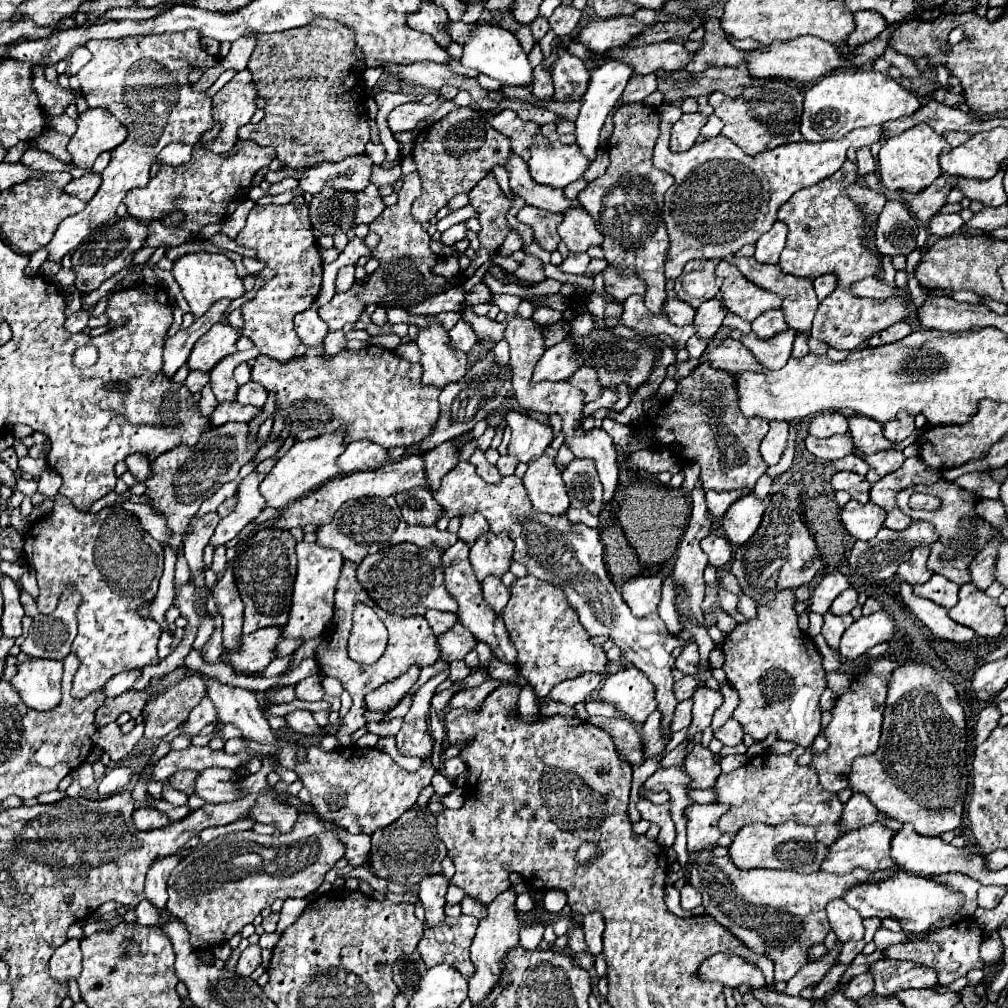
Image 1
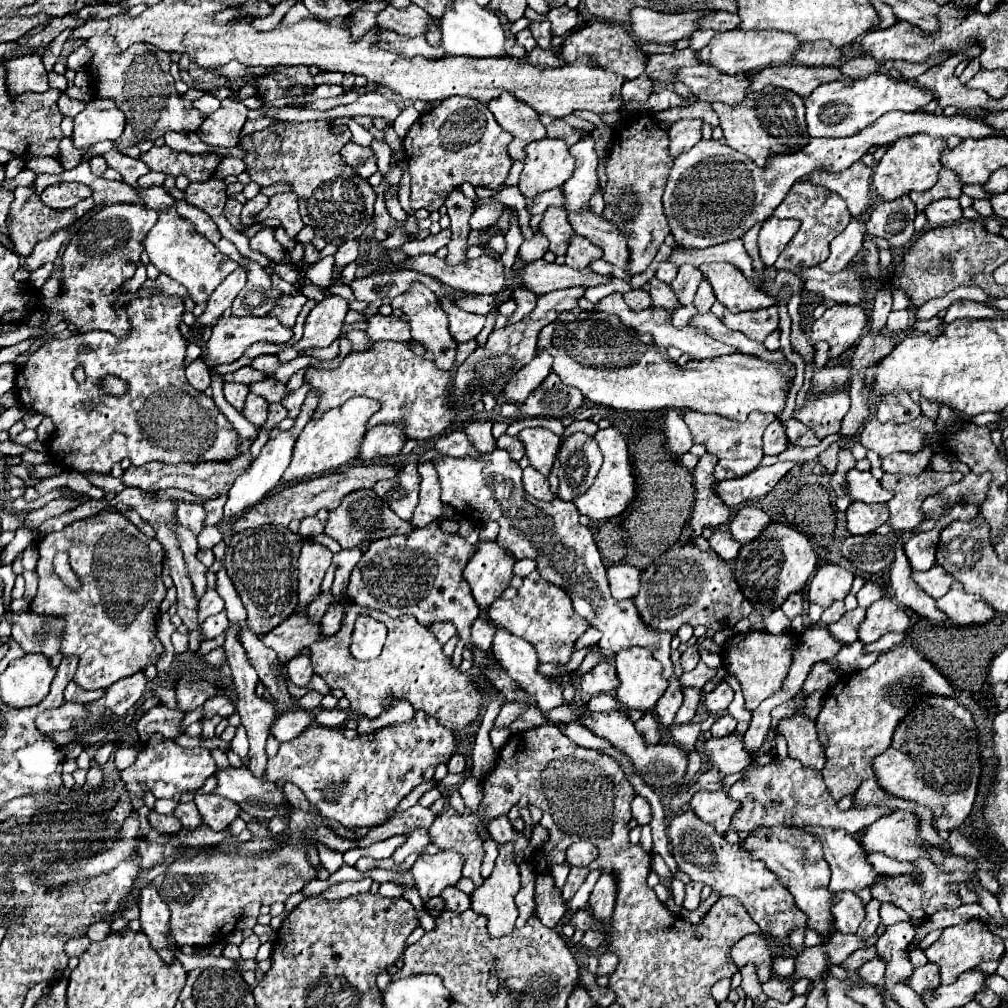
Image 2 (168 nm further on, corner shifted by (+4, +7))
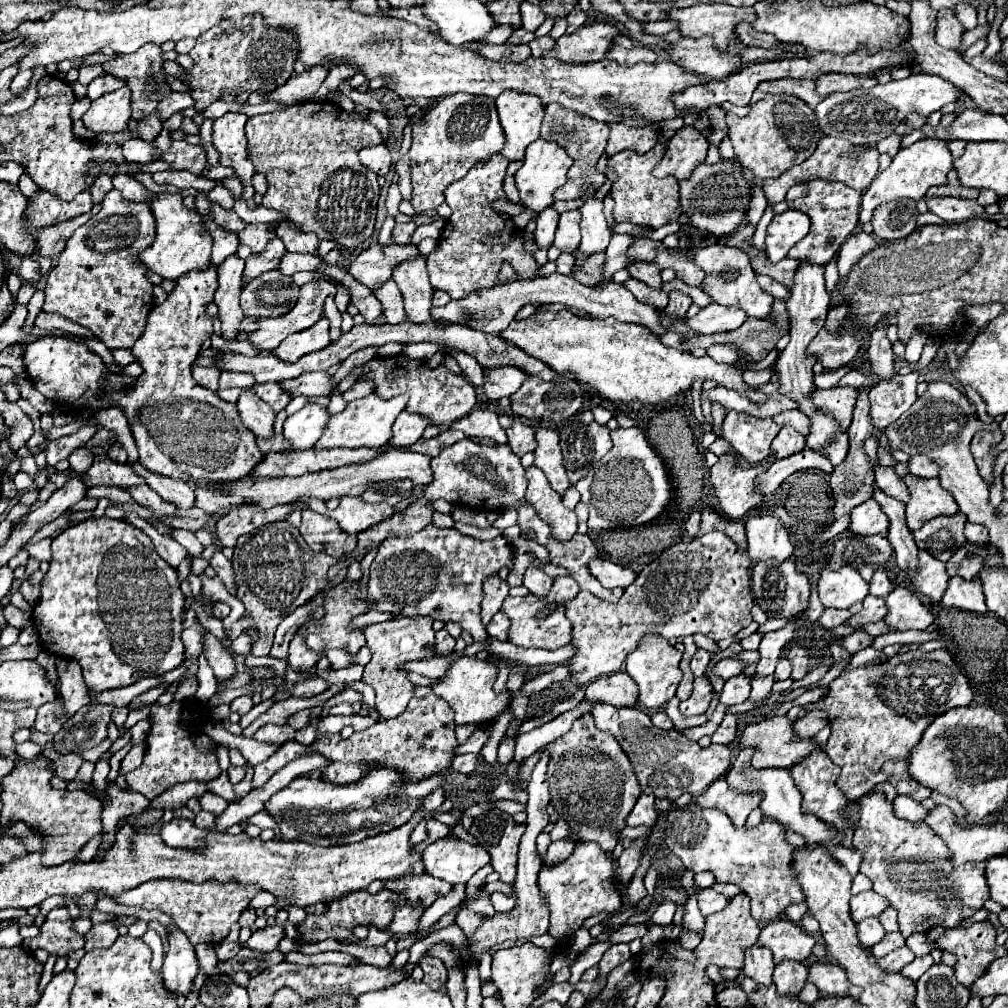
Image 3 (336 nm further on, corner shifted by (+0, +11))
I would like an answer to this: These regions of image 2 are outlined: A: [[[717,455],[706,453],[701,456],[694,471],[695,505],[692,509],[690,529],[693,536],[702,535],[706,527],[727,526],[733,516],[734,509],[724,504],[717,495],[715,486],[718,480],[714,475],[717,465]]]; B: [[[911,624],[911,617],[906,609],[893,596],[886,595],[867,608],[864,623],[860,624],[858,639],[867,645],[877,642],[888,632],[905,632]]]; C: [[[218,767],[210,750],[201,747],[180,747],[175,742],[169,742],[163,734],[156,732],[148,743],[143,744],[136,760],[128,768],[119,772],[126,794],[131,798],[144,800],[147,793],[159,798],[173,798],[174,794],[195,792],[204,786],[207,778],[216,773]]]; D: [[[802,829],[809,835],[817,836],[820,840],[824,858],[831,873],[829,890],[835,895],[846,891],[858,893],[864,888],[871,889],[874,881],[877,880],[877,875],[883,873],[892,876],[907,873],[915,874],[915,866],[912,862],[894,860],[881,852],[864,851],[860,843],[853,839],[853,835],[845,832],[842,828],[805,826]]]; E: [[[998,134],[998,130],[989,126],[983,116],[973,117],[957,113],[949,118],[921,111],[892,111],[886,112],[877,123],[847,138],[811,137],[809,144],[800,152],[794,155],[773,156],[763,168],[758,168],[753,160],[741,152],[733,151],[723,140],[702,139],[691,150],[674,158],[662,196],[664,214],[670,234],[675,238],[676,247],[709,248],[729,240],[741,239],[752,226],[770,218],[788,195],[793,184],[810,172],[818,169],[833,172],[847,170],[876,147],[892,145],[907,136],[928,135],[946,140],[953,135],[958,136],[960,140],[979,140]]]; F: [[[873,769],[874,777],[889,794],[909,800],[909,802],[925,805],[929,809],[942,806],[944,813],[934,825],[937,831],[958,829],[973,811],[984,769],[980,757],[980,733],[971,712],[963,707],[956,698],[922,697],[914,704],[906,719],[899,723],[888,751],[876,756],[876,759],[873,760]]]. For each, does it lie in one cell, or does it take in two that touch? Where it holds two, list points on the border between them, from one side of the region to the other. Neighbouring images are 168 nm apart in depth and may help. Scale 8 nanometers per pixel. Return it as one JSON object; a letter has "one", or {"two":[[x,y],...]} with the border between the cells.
{"A":"one","B":"one","C":"one","D":{"two":[[864,851],[866,861],[878,874]]},"E":"one","F":"one"}

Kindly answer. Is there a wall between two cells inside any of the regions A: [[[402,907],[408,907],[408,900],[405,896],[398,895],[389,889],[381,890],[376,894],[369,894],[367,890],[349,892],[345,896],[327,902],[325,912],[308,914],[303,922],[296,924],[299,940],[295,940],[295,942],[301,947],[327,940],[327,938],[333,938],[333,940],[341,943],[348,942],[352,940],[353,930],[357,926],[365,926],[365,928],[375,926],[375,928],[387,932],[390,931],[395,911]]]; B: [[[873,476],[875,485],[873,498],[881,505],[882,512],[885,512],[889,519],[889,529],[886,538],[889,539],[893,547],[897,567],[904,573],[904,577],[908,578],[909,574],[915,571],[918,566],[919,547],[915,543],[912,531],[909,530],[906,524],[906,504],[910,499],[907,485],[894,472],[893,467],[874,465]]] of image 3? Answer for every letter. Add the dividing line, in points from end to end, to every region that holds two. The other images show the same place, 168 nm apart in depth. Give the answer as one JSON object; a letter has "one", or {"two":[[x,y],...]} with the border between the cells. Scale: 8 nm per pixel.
{"A":"one","B":{"two":[[875,486],[886,495],[894,497],[905,505]]}}

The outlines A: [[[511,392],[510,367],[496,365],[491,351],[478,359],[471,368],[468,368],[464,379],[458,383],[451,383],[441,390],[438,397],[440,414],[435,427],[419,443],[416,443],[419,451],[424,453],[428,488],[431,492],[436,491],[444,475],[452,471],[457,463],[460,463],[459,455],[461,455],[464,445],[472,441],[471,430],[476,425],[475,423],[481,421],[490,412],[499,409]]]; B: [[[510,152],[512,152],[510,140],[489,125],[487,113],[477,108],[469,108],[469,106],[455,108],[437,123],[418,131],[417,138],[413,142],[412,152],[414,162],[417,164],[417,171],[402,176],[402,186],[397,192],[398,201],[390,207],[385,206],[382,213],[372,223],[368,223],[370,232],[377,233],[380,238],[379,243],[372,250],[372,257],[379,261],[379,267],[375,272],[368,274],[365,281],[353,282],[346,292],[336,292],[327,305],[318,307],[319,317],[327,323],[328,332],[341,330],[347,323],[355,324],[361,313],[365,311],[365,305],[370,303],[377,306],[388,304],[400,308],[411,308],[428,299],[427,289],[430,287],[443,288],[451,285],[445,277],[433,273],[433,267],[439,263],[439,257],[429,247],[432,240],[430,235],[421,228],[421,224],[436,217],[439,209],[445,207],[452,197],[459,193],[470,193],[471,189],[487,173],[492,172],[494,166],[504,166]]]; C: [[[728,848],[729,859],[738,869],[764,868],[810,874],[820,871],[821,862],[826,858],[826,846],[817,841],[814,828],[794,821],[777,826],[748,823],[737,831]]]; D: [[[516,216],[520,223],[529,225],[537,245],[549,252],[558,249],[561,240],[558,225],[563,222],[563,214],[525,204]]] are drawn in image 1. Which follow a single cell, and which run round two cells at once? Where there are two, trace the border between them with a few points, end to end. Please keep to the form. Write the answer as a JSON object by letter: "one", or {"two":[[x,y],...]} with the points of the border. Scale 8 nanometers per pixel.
{"A":{"two":[[470,431],[468,430],[453,438],[447,438],[424,453]]},"B":{"two":[[417,170],[421,187],[420,194],[412,202],[411,215],[420,224]]},"C":"one","D":"one"}

